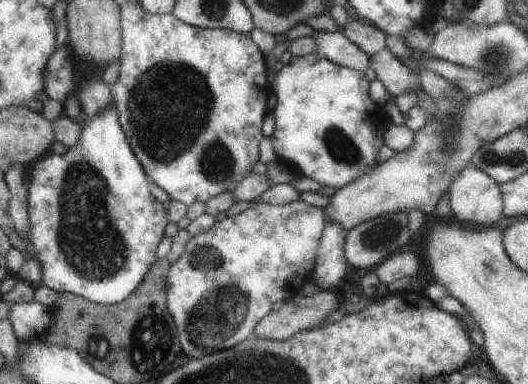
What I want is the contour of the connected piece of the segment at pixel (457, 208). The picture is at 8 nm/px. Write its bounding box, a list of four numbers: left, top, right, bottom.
[447,166,503,227]

